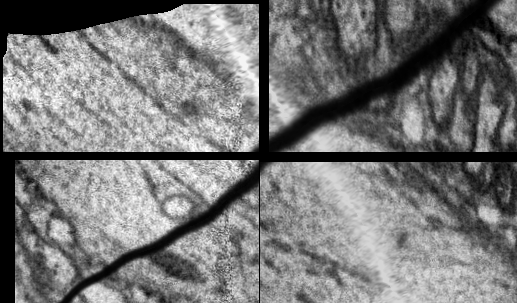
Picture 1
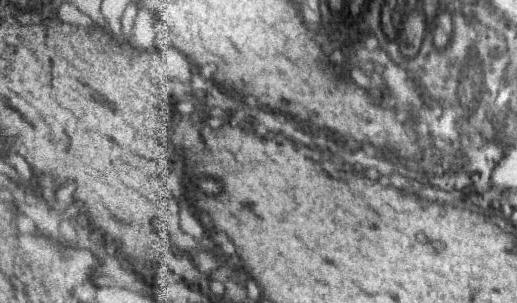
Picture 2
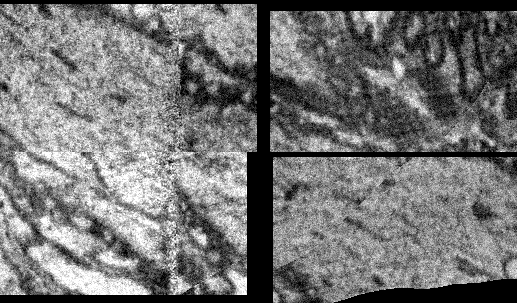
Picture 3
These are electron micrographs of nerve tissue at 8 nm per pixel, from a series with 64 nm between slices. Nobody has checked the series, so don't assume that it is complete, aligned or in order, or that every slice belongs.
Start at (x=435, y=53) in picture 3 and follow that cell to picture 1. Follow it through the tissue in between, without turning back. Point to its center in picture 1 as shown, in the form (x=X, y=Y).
(x=445, y=79)

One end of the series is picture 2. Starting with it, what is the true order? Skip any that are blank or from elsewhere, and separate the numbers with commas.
2, 3, 1

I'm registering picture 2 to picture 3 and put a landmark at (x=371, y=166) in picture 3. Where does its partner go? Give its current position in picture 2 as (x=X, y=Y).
(x=339, y=177)

